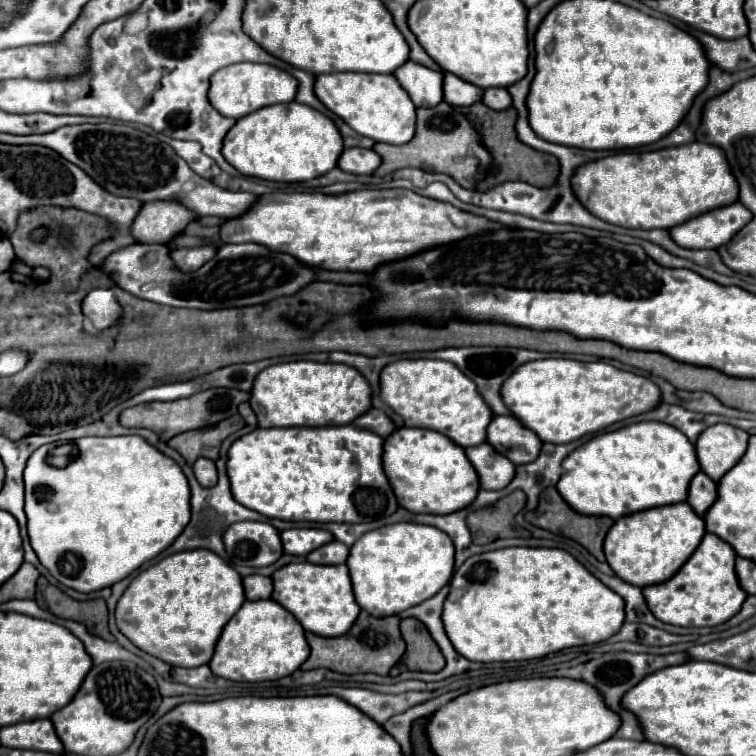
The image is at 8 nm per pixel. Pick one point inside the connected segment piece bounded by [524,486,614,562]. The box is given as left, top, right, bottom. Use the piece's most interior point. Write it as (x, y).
(553, 514)

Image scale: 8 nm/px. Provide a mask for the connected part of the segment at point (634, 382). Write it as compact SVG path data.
M548 358L548 360L536 360L530 364L522 364L522 368L516 368L506 378L506 384L502 384L502 400L506 400L506 408L510 408L510 412L526 428L536 432L542 442L566 444L566 442L582 438L584 434L600 432L612 426L614 422L652 410L660 402L660 390L648 378L618 370L604 362L578 362L578 360L568 360L568 358Z

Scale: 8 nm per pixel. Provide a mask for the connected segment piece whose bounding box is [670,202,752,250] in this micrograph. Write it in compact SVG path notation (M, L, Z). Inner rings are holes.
M734 202L726 208L710 210L686 224L680 224L678 228L670 230L670 236L682 248L716 250L728 244L750 220L752 214L742 208L740 202Z

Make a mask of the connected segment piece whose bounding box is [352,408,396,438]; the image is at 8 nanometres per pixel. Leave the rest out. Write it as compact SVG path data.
M370 408L368 412L364 412L364 414L358 416L352 424L358 426L358 428L372 430L372 432L376 432L376 434L382 436L382 438L386 438L386 436L396 428L394 422L392 422L382 410L376 410L376 408Z

